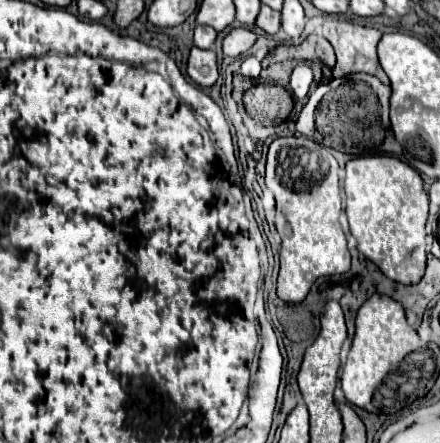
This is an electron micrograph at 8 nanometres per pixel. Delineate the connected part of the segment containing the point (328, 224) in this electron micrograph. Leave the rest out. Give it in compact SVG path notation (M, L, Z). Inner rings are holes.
M278 138L268 148L266 162L266 186L276 198L276 230L282 238L280 248L280 274L278 274L278 298L284 302L302 302L320 276L344 274L350 270L350 252L346 248L346 234L340 224L342 200L338 186L338 162L330 154L330 148L312 142L310 138Z

